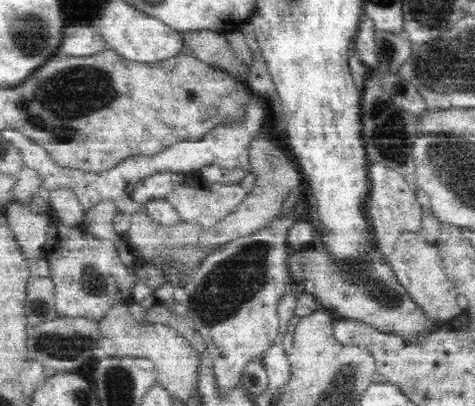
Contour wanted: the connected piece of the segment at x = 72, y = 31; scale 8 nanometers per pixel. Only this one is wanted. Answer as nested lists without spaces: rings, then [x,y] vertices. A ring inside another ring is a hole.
[[[69,25],[64,27],[61,41],[52,57],[85,57],[95,55],[103,49],[101,38],[90,26]]]

